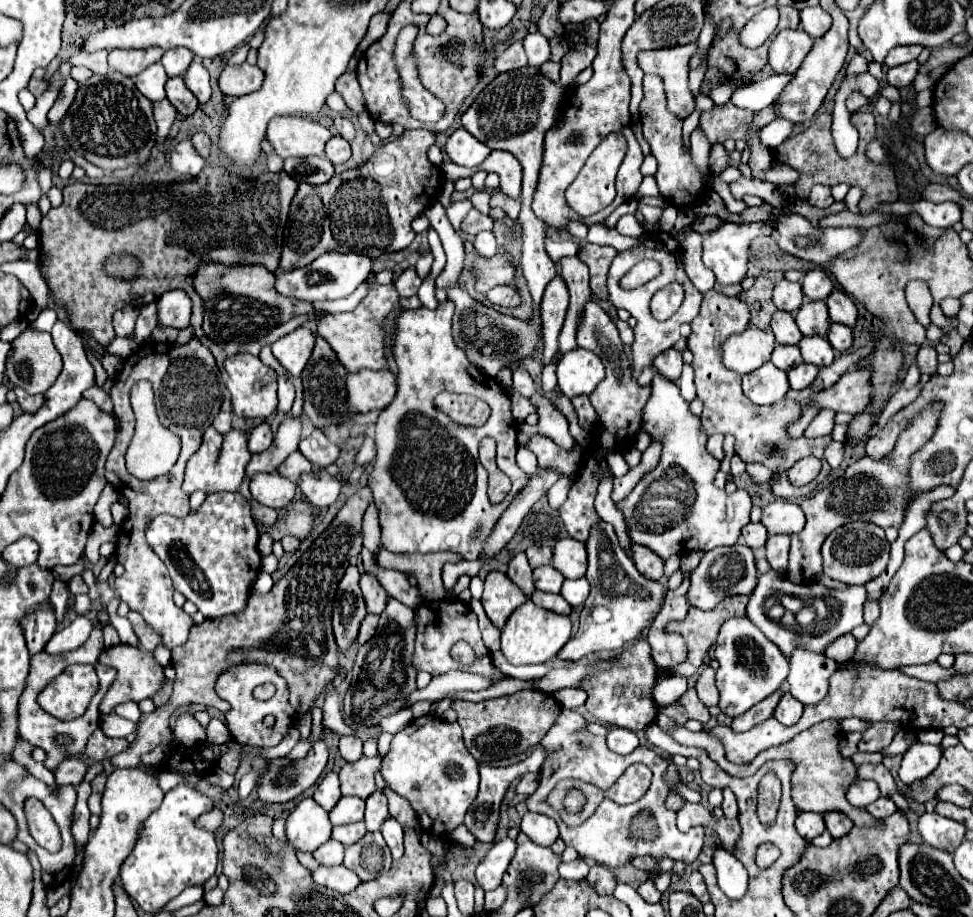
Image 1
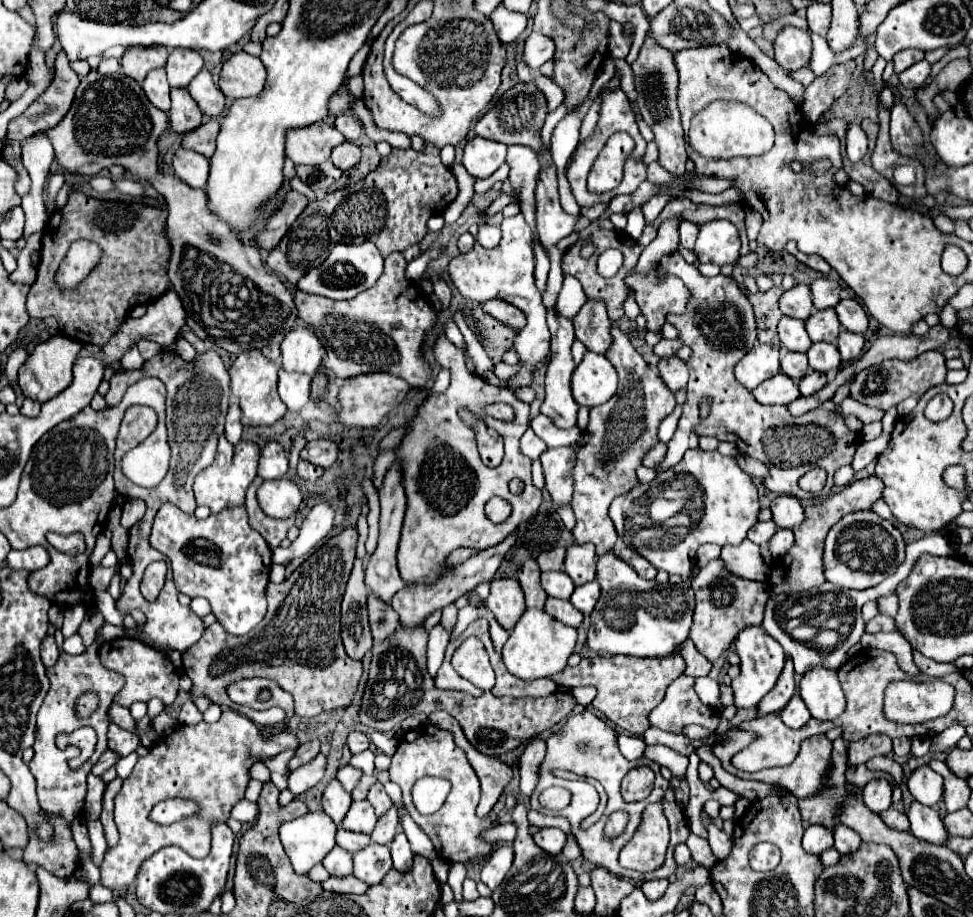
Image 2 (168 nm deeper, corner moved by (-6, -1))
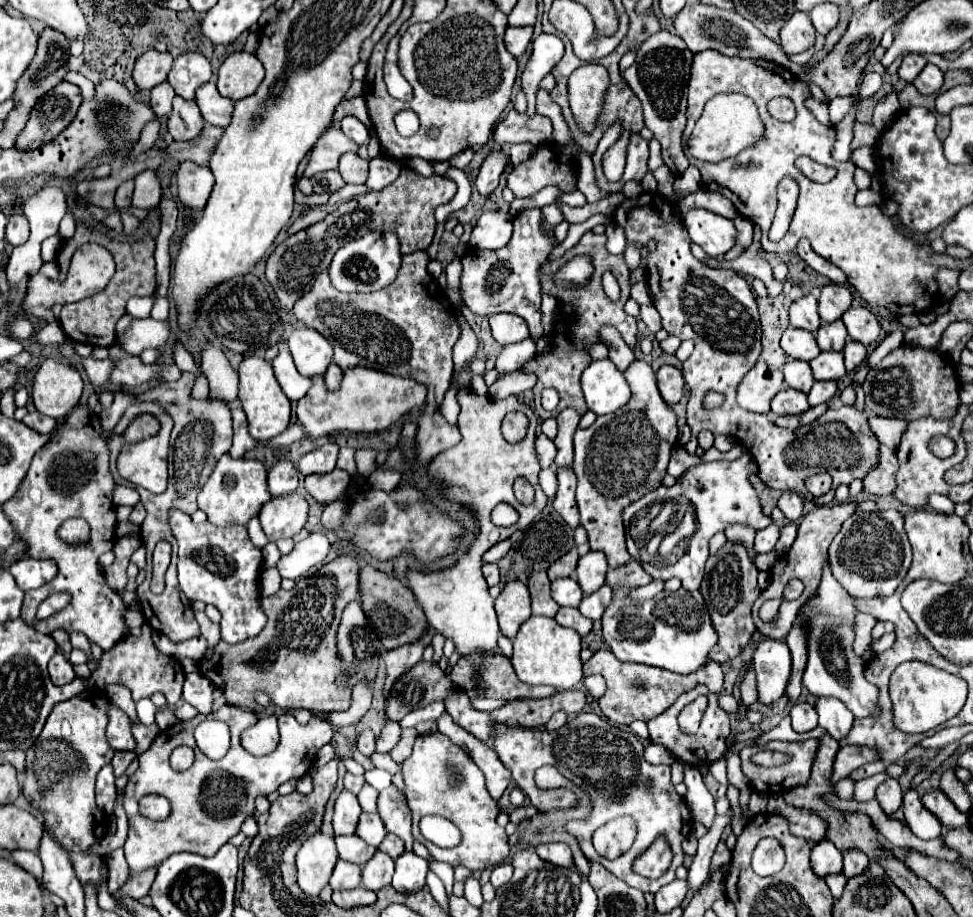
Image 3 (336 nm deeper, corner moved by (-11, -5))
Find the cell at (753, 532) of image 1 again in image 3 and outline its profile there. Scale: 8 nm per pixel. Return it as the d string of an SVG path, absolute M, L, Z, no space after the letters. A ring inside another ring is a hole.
M771 523L767 529L757 531L757 535L755 535L755 549L759 553L767 553L767 551L771 551L775 547L777 539L779 539L779 527L775 523Z

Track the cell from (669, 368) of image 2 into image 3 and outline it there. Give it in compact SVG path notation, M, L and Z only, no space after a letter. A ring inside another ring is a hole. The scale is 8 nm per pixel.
M663 365L657 371L657 387L661 391L661 397L667 401L667 405L675 405L683 397L685 379L677 367Z

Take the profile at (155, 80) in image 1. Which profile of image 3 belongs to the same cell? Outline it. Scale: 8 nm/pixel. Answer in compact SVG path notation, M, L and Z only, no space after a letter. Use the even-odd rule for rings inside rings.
M165 81L165 83L159 83L157 87L151 89L151 109L155 111L157 117L167 117L171 113L171 101L175 97L175 91L173 87Z

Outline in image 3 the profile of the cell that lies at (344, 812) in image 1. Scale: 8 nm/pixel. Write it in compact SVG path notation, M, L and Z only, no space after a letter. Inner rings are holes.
M361 813L359 817L359 825L357 825L357 831L355 831L365 843L373 845L373 847L379 847L379 843L383 841L385 837L385 825L381 821L381 817L377 813Z

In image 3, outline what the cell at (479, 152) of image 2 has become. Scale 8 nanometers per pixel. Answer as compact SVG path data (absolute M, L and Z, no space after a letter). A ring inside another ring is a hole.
M491 151L485 157L485 161L479 169L479 175L475 177L475 187L481 195L489 195L495 191L495 187L499 185L501 173L507 167L507 159L509 159L509 155L503 151Z

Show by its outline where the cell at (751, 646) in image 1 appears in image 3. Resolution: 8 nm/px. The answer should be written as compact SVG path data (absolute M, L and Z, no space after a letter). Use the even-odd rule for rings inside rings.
M763 637L753 651L753 669L757 673L759 703L775 703L785 693L791 673L791 653L787 643Z

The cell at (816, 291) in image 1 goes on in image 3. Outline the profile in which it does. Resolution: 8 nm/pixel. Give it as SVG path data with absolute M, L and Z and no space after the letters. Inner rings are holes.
M827 285L821 289L819 315L825 323L841 319L841 315L851 307L851 291L845 285Z

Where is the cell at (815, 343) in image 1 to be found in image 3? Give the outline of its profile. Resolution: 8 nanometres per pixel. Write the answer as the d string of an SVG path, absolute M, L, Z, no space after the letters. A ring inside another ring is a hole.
M835 351L819 353L809 365L813 369L815 379L819 379L819 381L827 381L827 379L837 381L839 377L843 377L847 373L845 365L843 365L843 355L835 353Z

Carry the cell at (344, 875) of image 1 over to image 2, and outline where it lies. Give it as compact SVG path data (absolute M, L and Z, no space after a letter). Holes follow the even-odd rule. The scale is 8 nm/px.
M350 875L350 877L330 877L330 879L326 879L324 883L322 883L322 887L326 889L326 891L334 891L334 893L354 893L354 895L362 895L366 889L368 889L368 885L366 883L362 883L360 879L356 879L354 875Z

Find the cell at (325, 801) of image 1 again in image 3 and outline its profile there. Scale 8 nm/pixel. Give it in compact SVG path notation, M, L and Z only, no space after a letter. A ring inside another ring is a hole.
M343 789L339 793L339 797L337 797L337 801L335 801L335 813L333 813L335 835L351 835L351 833L355 833L359 815L361 815L361 807L359 807L357 797Z

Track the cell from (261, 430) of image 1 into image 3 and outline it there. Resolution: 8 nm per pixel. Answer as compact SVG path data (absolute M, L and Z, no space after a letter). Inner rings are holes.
M279 459L269 475L267 475L267 485L271 495L287 495L297 489L297 469L289 459Z

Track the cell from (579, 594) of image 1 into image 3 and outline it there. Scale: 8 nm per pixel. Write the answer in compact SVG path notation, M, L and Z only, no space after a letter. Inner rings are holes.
M605 583L599 591L595 591L595 593L583 597L583 601L581 601L581 605L579 605L579 611L581 611L585 617L589 617L591 621L599 621L601 615L603 615L603 611L605 611L605 607L607 607L609 601L611 601L611 595L613 595L613 591L611 591L611 587Z

